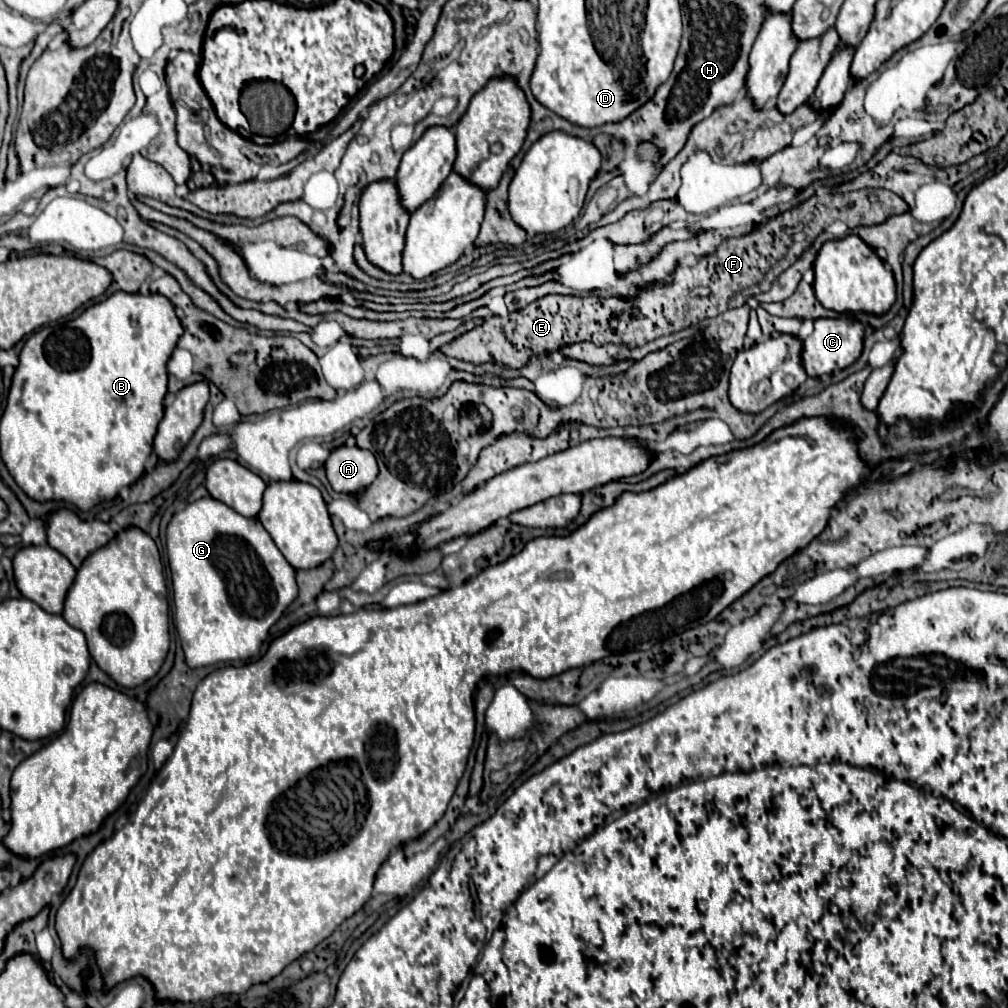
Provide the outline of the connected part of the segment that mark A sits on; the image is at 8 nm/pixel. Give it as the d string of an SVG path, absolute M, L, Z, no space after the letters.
M348 445L336 447L326 459L324 467L332 489L350 495L356 495L370 485L378 473L376 459L370 451Z

